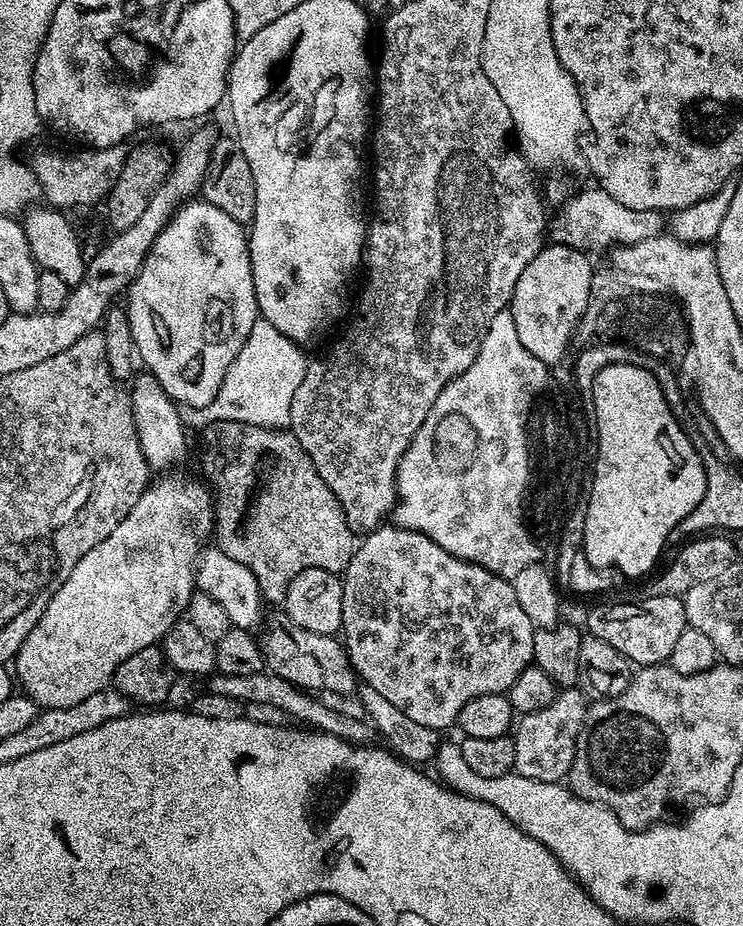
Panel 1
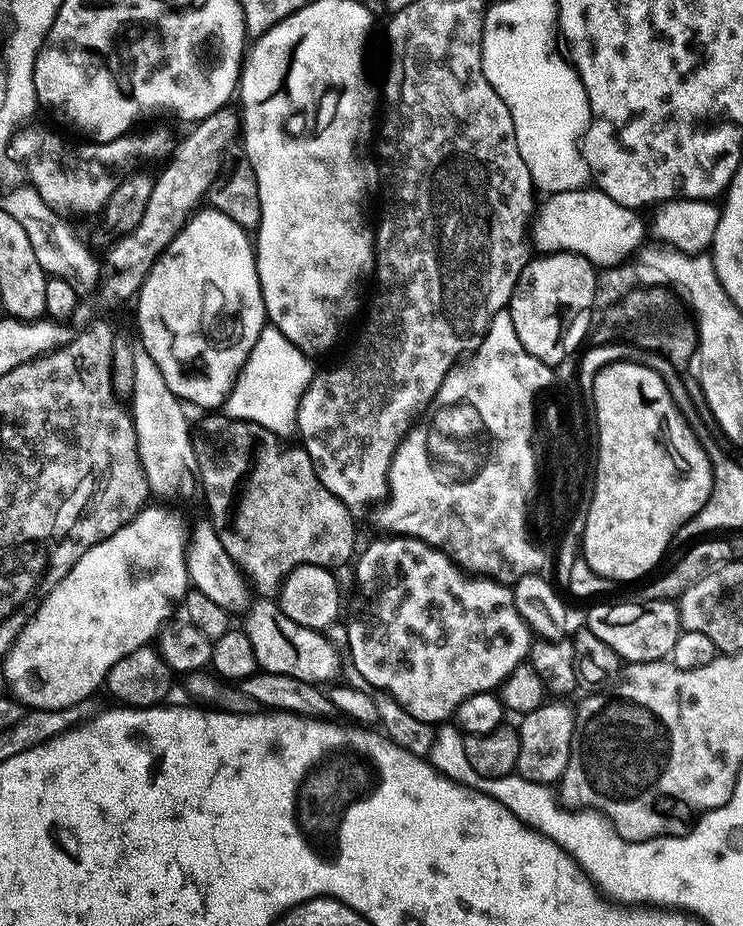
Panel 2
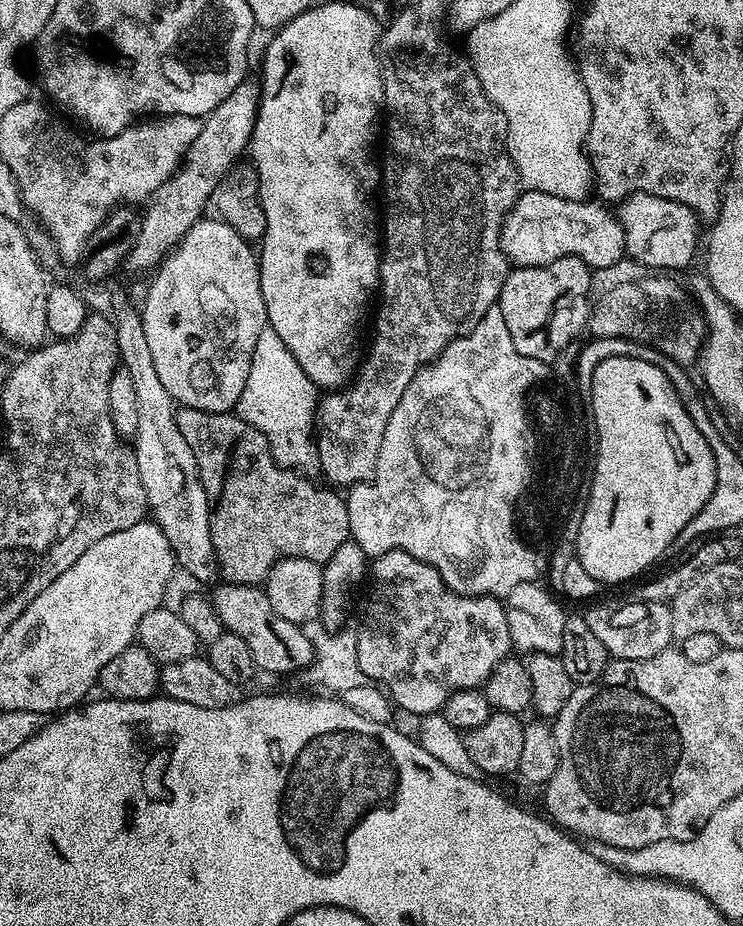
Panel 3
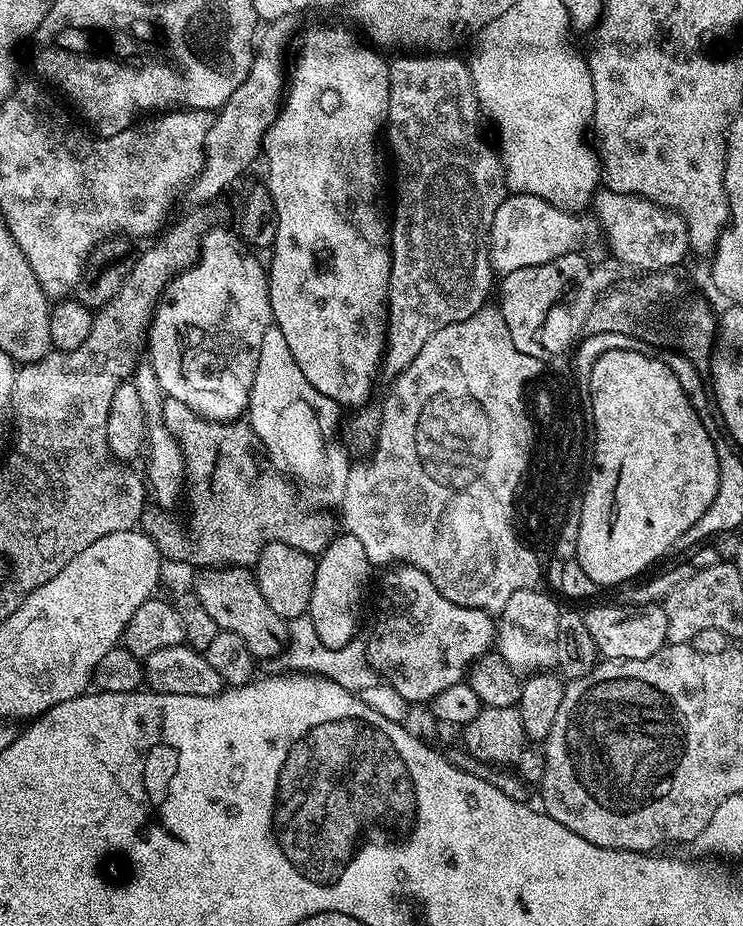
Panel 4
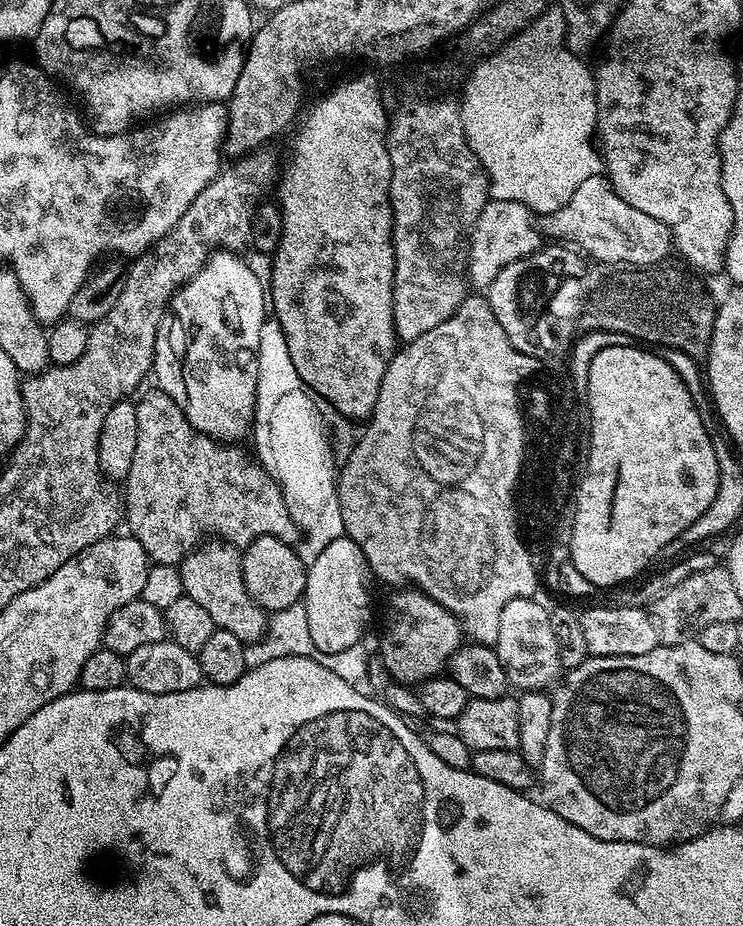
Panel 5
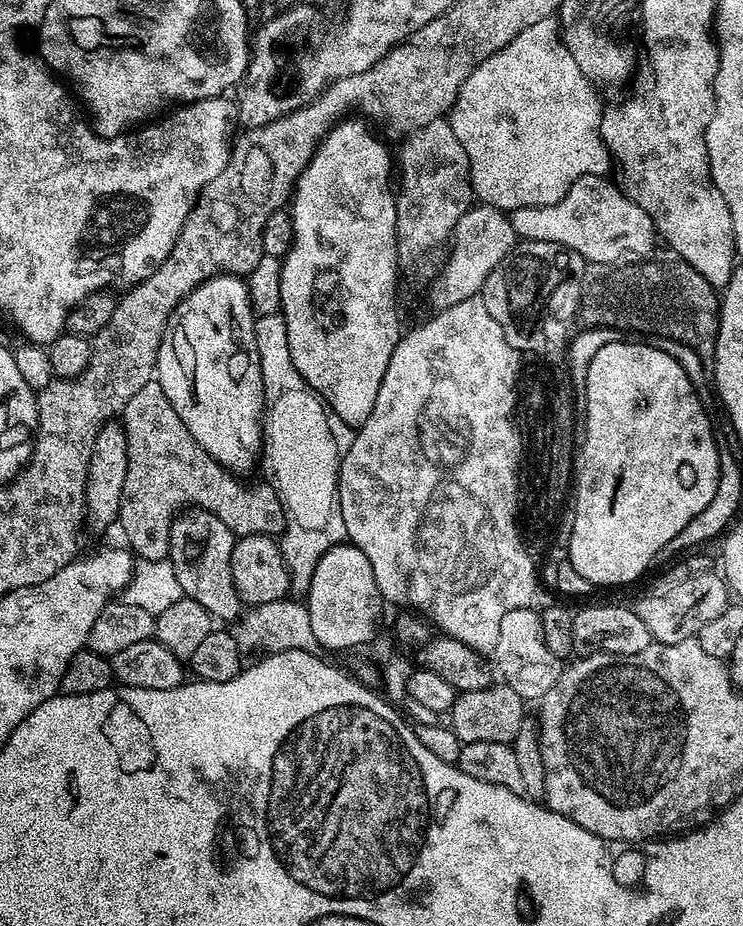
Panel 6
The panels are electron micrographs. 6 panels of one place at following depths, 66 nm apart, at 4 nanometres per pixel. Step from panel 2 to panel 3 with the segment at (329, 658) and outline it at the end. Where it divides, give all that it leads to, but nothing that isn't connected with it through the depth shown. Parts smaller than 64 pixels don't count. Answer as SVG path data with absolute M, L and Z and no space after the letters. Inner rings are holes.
M220 582L210 592L212 606L227 631L238 634L246 646L250 646L250 654L254 658L257 669L263 672L296 672L307 669L314 657L312 644L301 625L286 622L286 618L278 618L274 614L274 606L270 606L270 598L266 598L263 587L251 584L229 584Z

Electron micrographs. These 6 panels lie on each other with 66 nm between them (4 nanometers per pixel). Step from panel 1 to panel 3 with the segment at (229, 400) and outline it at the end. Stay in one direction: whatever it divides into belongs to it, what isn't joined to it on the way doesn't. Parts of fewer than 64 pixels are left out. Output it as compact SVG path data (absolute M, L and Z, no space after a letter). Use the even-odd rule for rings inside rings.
M265 327L258 334L258 346L250 362L250 374L246 374L246 386L234 409L235 415L241 416L247 424L254 426L268 438L272 456L277 464L284 468L295 468L301 474L315 473L318 457L314 443L314 425L318 407L318 389L306 378L302 366L286 350L286 342L274 334L274 330Z

